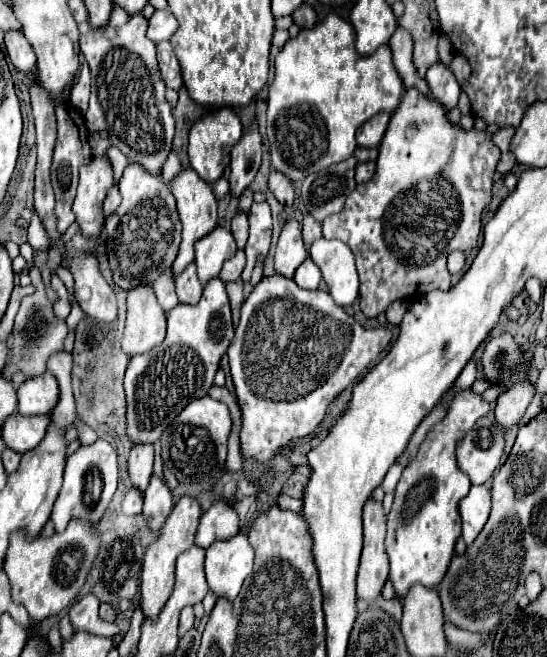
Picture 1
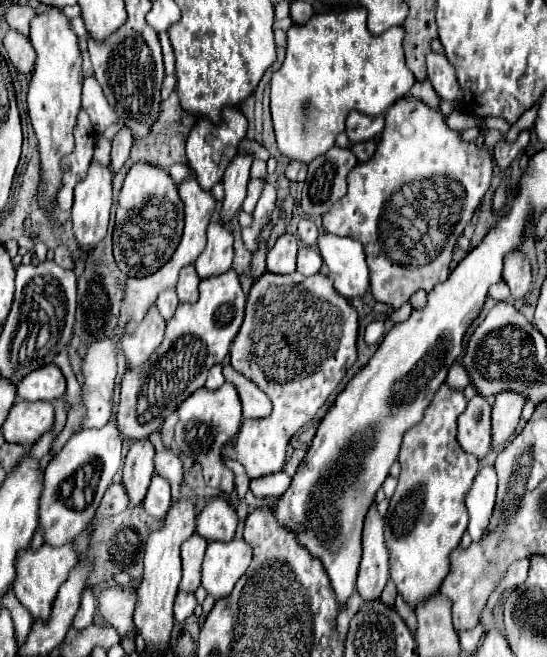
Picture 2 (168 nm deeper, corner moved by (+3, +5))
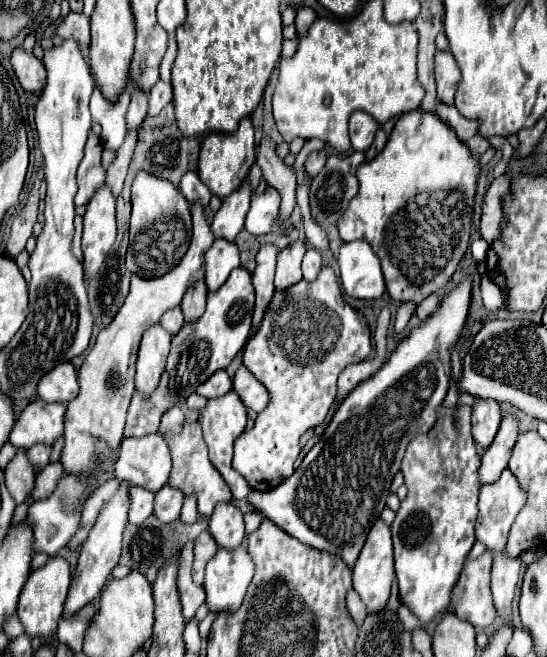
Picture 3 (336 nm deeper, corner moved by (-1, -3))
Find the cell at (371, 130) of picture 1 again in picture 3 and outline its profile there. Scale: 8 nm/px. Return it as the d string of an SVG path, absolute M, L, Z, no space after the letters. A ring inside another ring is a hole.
M354 112L350 116L350 142L352 142L352 148L354 150L360 150L360 152L366 152L372 142L374 142L374 134L378 130L378 122L368 116L366 112Z

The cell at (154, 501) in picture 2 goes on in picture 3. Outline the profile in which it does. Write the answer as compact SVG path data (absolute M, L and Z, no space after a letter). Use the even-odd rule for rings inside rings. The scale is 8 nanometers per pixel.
M166 484L158 494L156 494L156 502L154 502L154 516L160 522L174 522L176 518L180 518L180 508L184 502L184 494L178 488L172 488L170 484Z

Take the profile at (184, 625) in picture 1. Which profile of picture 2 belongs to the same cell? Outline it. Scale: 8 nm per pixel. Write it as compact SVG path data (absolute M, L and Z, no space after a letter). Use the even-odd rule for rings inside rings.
M178 592L176 604L174 604L174 618L176 618L176 622L184 622L190 614L194 614L194 608L196 608L194 594Z

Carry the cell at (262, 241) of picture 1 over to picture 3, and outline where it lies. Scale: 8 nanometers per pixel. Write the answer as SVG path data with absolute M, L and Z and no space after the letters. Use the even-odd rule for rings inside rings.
M268 186L264 192L252 196L252 206L246 216L246 230L254 236L262 236L272 232L272 226L278 220L280 210L280 194L276 188Z

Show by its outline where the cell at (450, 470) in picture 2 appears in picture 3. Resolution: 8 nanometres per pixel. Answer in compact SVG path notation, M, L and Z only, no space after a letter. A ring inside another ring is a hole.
M440 406L434 428L428 434L418 434L408 444L406 454L402 458L402 474L404 474L404 484L408 488L408 496L402 500L400 510L396 512L396 520L392 524L396 578L400 584L402 604L406 604L424 626L430 624L450 604L452 588L456 586L466 556L474 546L476 540L474 522L478 516L478 492L480 492L478 466L480 466L480 456L476 452L476 444L470 432L468 406L456 406L454 410Z

